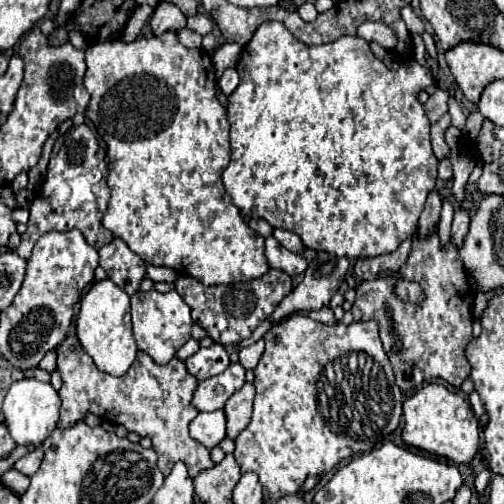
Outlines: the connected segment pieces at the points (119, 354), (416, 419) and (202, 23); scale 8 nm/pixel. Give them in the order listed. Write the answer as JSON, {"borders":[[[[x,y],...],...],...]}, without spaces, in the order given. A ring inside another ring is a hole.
{"borders":[[[[111,279],[99,281],[83,297],[81,309],[75,323],[75,335],[81,347],[91,355],[99,371],[111,375],[123,375],[131,367],[137,355],[137,343],[131,331],[131,313],[129,313],[129,295],[123,293]]],[[[429,383],[407,397],[403,403],[403,421],[401,437],[407,445],[447,457],[453,463],[469,463],[479,449],[479,419],[459,393],[449,391],[441,383]]],[[[197,13],[197,15],[193,15],[193,17],[187,19],[187,29],[195,31],[195,33],[199,33],[199,35],[207,35],[207,33],[211,33],[213,25],[211,25],[211,19],[209,19],[207,15]]]]}

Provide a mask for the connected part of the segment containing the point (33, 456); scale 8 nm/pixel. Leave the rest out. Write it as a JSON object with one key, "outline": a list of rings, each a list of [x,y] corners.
{"outline":[[[37,447],[37,449],[33,449],[31,453],[27,453],[25,457],[17,459],[13,467],[15,467],[19,473],[23,473],[23,475],[27,475],[27,477],[31,477],[31,475],[39,469],[41,459],[43,459],[43,451]]]}

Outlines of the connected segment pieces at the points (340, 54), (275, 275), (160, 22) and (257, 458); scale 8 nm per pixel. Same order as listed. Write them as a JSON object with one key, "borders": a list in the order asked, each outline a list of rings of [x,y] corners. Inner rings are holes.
{"borders":[[[[265,21],[265,23],[261,23],[261,25],[257,27],[253,39],[243,47],[243,51],[241,51],[241,55],[239,55],[239,61],[237,61],[237,67],[235,67],[235,69],[237,69],[237,73],[239,73],[239,85],[237,85],[237,89],[227,97],[227,121],[229,121],[229,127],[231,127],[231,133],[229,133],[229,143],[231,143],[231,163],[229,163],[227,169],[223,171],[223,185],[224,188],[227,189],[227,193],[231,195],[235,207],[239,207],[241,211],[245,211],[247,217],[259,217],[259,219],[269,221],[273,227],[281,227],[281,229],[289,229],[289,231],[293,229],[293,231],[303,239],[305,247],[309,247],[309,249],[325,251],[325,253],[331,253],[331,255],[343,255],[343,257],[349,257],[349,259],[377,257],[377,255],[383,255],[383,253],[391,253],[391,251],[395,251],[395,249],[399,247],[399,243],[401,243],[403,239],[407,239],[407,237],[411,237],[411,235],[415,233],[419,213],[423,211],[425,199],[427,199],[429,191],[435,187],[435,181],[437,181],[437,159],[435,159],[435,155],[433,155],[433,151],[431,151],[431,139],[429,139],[429,125],[431,125],[431,123],[429,123],[429,119],[427,119],[427,115],[425,115],[425,111],[423,111],[423,105],[417,101],[417,93],[423,91],[425,87],[429,87],[431,81],[433,81],[431,73],[429,73],[425,67],[421,67],[417,61],[411,59],[411,61],[401,63],[401,67],[399,67],[397,71],[389,71],[389,69],[383,65],[383,61],[379,61],[379,59],[371,53],[369,43],[363,41],[361,37],[339,37],[337,41],[309,47],[309,45],[305,45],[305,43],[299,43],[299,41],[287,31],[287,27],[285,27],[283,23],[277,23],[277,21]]],[[[271,269],[263,277],[247,281],[247,283],[205,287],[201,281],[197,281],[197,279],[189,277],[189,275],[183,275],[183,277],[177,279],[175,285],[177,285],[175,287],[177,293],[191,307],[193,321],[197,325],[201,325],[215,343],[233,345],[233,343],[239,343],[239,341],[247,339],[253,333],[253,329],[275,311],[279,301],[287,293],[291,293],[293,279],[281,269]]],[[[159,1],[159,5],[155,7],[151,19],[151,31],[153,35],[163,35],[165,31],[179,31],[185,27],[185,15],[181,13],[181,9],[175,3],[169,1]]],[[[291,315],[283,323],[271,327],[265,333],[263,341],[265,341],[265,351],[263,351],[263,355],[255,367],[255,381],[253,381],[253,385],[257,389],[253,417],[251,417],[251,423],[235,439],[233,455],[241,467],[241,473],[255,471],[259,475],[259,483],[263,485],[265,499],[281,499],[285,495],[299,495],[299,491],[301,491],[301,487],[309,475],[327,475],[333,467],[337,467],[339,461],[353,457],[357,453],[365,453],[365,451],[375,449],[377,445],[387,441],[387,437],[399,427],[399,423],[401,423],[401,389],[395,385],[395,375],[393,375],[389,357],[383,351],[383,345],[379,339],[379,325],[375,321],[353,321],[351,325],[343,325],[339,321],[333,325],[325,325],[325,323],[319,323],[311,317]]]]}

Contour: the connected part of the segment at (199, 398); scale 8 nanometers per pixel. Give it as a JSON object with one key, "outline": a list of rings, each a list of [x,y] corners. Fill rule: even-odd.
{"outline":[[[241,363],[229,365],[221,375],[209,377],[199,383],[199,387],[193,393],[191,403],[199,411],[217,411],[223,409],[225,401],[243,387],[245,383],[245,369]]]}

